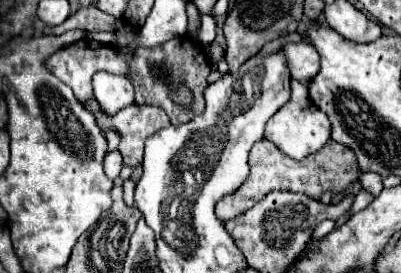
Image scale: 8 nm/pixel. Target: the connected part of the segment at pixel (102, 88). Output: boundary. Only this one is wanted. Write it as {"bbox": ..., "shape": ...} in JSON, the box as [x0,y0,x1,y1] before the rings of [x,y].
{"bbox":[92,71,134,115],"shape":[[[100,71],[96,77],[92,77],[92,87],[94,97],[100,101],[100,107],[110,115],[134,103],[134,87],[126,77]]]}

